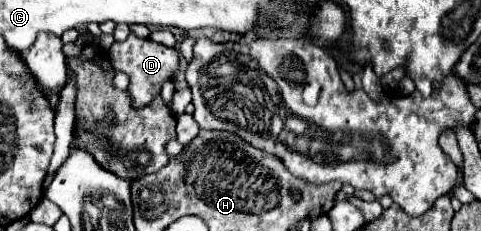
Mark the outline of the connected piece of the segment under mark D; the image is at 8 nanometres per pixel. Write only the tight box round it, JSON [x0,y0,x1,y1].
[109,34,179,108]

